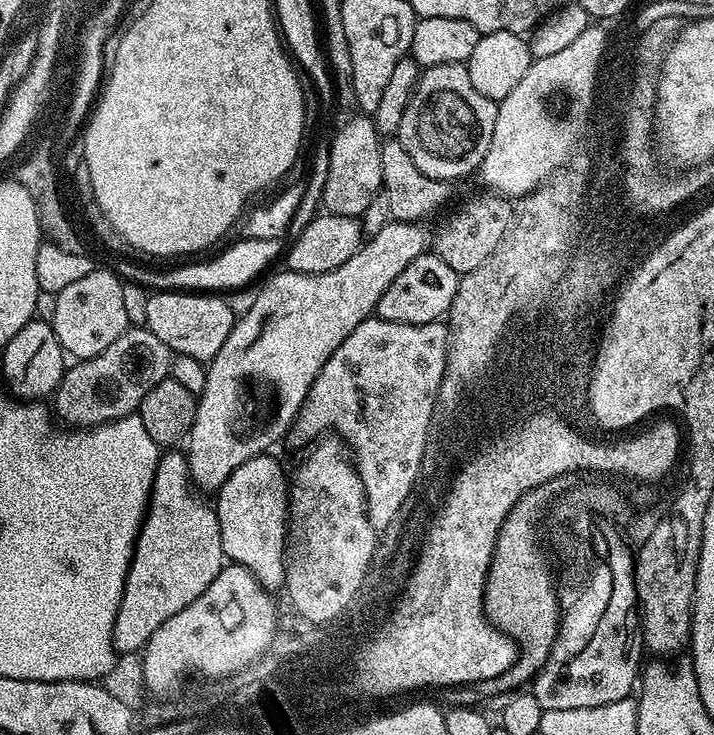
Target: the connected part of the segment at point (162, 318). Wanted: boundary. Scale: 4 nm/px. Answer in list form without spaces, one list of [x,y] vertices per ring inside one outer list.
[[[153,291],[149,300],[146,302],[146,326],[166,346],[172,349],[173,353],[198,358],[205,362],[211,362],[222,350],[222,342],[230,338],[230,330],[236,325],[237,313],[232,313],[232,308],[223,300],[220,294],[189,294],[187,291]]]

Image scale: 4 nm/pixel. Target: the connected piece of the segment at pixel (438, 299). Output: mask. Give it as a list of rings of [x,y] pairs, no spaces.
[[[425,254],[414,258],[394,282],[382,294],[378,302],[375,315],[381,320],[393,320],[403,324],[435,324],[441,318],[447,317],[448,308],[454,300],[455,291],[458,290],[460,276],[442,258],[435,254]]]

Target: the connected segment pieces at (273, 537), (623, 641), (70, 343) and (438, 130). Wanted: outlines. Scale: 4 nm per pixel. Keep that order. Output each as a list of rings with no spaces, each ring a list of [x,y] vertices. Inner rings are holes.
[[[272,454],[255,456],[250,462],[242,462],[230,478],[218,490],[214,500],[216,517],[220,523],[222,534],[222,550],[231,563],[246,566],[262,587],[269,590],[284,588],[284,566],[286,563],[286,549],[288,546],[288,490],[290,480],[284,477],[284,468],[272,457]]]
[[[618,552],[612,567],[613,585],[609,605],[603,611],[598,628],[586,648],[566,665],[545,666],[531,681],[530,690],[534,698],[538,698],[538,706],[542,706],[546,712],[606,706],[629,699],[637,687],[642,672],[640,652],[643,653],[645,647],[643,635],[632,636],[632,631],[638,628],[640,599],[627,555]]]
[[[100,266],[93,267],[86,278],[73,282],[66,286],[66,290],[55,295],[57,306],[50,314],[50,323],[65,353],[69,357],[76,356],[72,358],[77,361],[102,354],[102,350],[106,350],[114,338],[127,332],[130,327],[126,318],[126,305],[122,302],[122,280],[115,271],[107,272]]]
[[[467,63],[436,64],[421,71],[406,114],[402,114],[398,138],[422,174],[455,182],[459,176],[468,176],[471,172],[473,175],[484,163],[494,138],[497,107],[497,101],[474,90]]]

